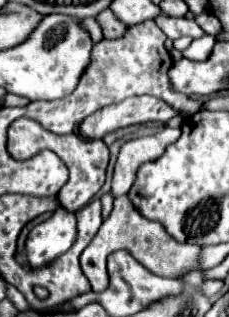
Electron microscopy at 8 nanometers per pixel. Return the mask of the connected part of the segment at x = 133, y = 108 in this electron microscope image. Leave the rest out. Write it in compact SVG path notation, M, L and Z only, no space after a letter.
M131 97L125 99L117 105L107 105L93 115L89 115L81 125L79 125L79 135L91 137L91 139L101 139L103 135L129 127L135 123L147 123L147 121L161 121L167 123L169 119L177 117L179 111L173 109L169 103L157 97Z

